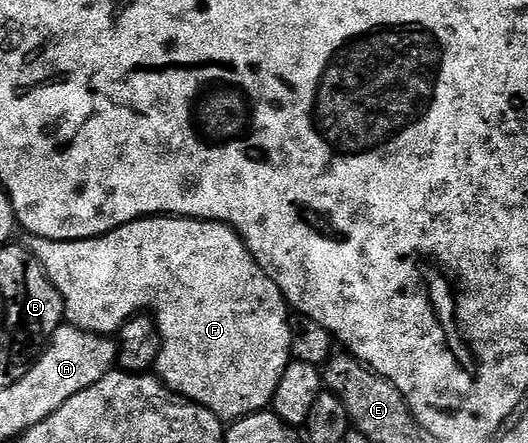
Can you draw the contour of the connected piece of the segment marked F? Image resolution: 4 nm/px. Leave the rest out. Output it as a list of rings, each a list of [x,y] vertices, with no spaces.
[[[148,216],[145,220],[137,220],[131,224],[120,226],[112,230],[106,236],[97,236],[91,240],[45,240],[39,236],[27,235],[24,247],[33,252],[36,259],[42,264],[46,277],[54,283],[54,289],[60,294],[66,311],[64,320],[73,328],[79,328],[82,332],[93,332],[97,336],[110,336],[117,333],[125,320],[131,320],[133,316],[145,313],[146,308],[154,308],[152,319],[158,328],[162,339],[160,354],[156,365],[156,375],[169,391],[199,404],[201,408],[208,409],[216,414],[223,422],[243,420],[253,412],[260,412],[271,407],[273,395],[284,377],[285,368],[292,361],[290,355],[290,326],[292,312],[288,307],[281,290],[273,284],[264,274],[264,270],[252,258],[252,254],[246,249],[246,244],[238,237],[237,232],[226,224],[217,224],[215,220],[188,220],[184,216]]]

